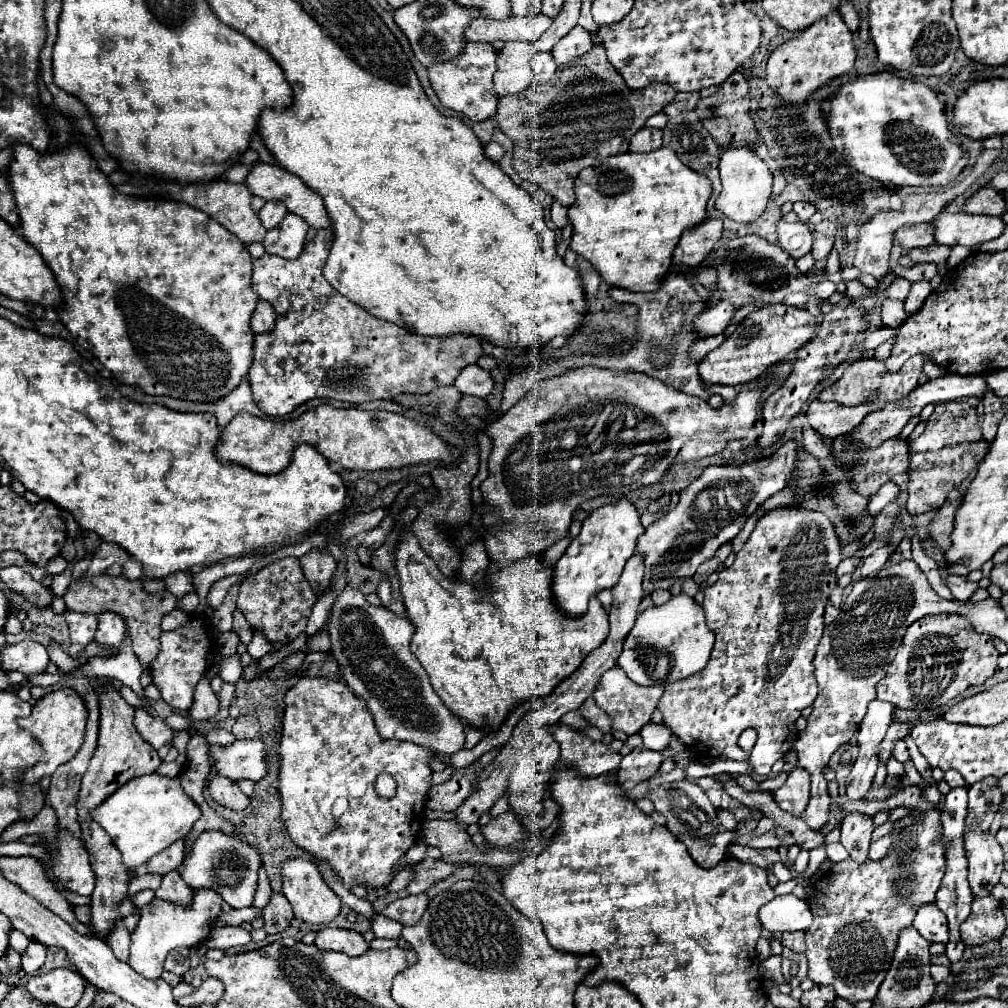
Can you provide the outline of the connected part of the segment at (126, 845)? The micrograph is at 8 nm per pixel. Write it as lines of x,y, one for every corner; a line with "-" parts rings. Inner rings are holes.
152,773
130,779
130,783
114,791
110,799
102,801
100,807
94,809
90,815
108,835
114,835
112,843
122,853
124,867
132,871
144,865
156,853
170,847
174,841
184,839
192,829
194,821
200,819
200,809
182,791
178,779
168,779
158,773

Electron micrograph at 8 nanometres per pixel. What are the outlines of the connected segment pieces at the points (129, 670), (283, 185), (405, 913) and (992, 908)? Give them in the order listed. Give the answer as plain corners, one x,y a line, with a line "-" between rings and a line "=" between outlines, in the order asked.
126,627
122,651
116,657
96,659
96,667
94,667
94,659
90,659
88,663
76,667
70,675
82,673
86,677
96,677
96,679
118,679
124,685
128,685
147,704
149,699
145,697
142,685
140,685
142,671
144,671
144,667
142,667
140,659
136,657
136,653
132,651
132,637
=
256,161
244,181
244,185
248,187
248,191
256,197
262,197
266,201
270,199
276,199
276,201
282,201
286,205
286,209
290,213
296,213
300,215
310,227
314,229
322,229
322,227
330,227
330,221
326,217
326,209
324,209
324,203
322,203
322,197
318,193
314,193
300,177
288,173
286,169
282,169
280,165
268,165
264,161
=
420,893
420,895
412,895
412,897
404,897
404,899
392,901
382,911
382,915
390,917
390,919
396,919
402,925
412,925
412,923
420,921
420,917
426,911
426,907
428,907
428,895
=
992,895
974,897
972,913
960,925
960,935
966,945
980,945
990,939
998,939
1006,929
1006,919
1000,901

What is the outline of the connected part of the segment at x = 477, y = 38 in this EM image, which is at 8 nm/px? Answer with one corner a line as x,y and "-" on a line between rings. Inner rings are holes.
534,15
534,17
516,17
498,21
498,19
474,19
466,29
464,37
474,43
492,43
492,41
528,41
534,43
540,35
552,25
548,15

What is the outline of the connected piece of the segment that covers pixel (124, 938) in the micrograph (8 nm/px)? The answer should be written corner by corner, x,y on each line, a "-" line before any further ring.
116,919
112,929
106,935
106,943
114,951
114,955
122,961
128,961
128,947
130,947
130,931
124,925
124,919

